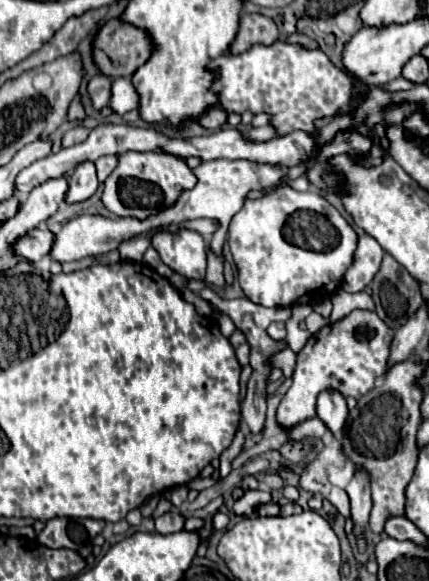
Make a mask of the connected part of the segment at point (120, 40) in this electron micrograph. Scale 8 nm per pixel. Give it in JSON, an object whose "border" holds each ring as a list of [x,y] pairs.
{"border":[[[109,20],[95,38],[95,62],[103,74],[111,78],[133,76],[153,52],[151,38],[145,30],[123,22]]]}

